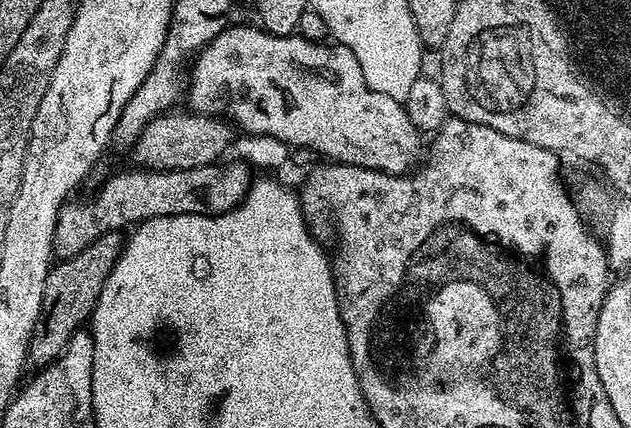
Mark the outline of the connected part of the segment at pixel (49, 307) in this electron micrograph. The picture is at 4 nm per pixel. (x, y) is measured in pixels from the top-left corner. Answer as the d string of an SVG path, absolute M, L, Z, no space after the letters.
M121 232L102 233L84 251L75 257L59 260L53 266L44 283L44 303L40 303L40 319L34 328L30 340L28 361L31 366L50 365L68 347L72 335L76 335L94 316L94 308L102 290L102 284L108 279L112 267L122 253L124 237Z

